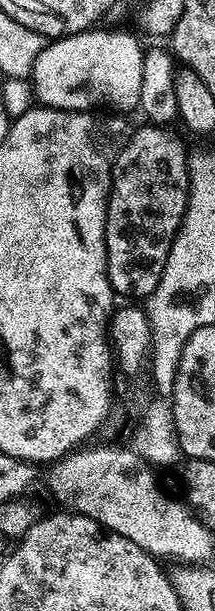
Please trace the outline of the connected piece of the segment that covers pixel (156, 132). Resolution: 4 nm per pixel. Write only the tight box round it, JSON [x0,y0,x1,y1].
[105,125,189,301]

